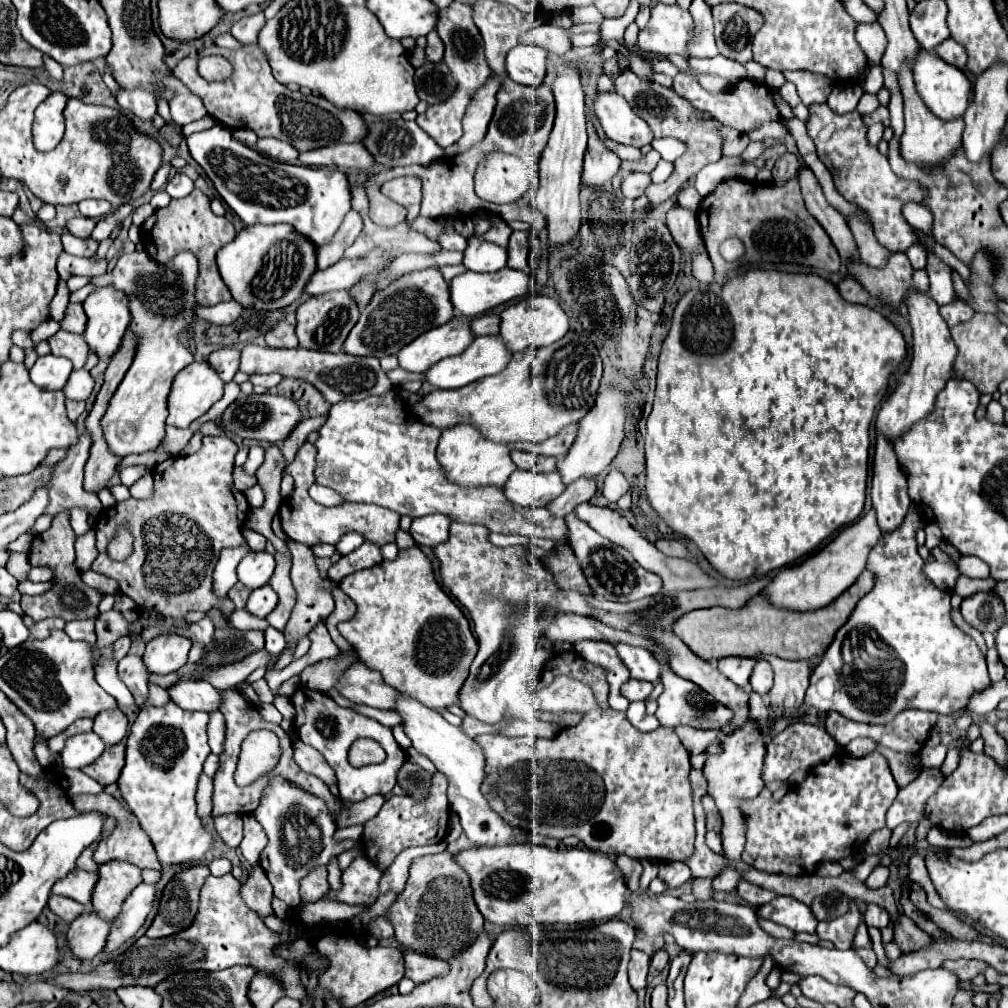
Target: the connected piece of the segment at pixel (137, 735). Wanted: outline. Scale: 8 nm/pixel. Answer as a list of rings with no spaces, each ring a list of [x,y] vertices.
[[[174,701],[162,707],[142,705],[126,739],[126,765],[118,787],[128,809],[152,839],[162,863],[206,863],[214,845],[212,835],[196,815],[196,783],[210,755],[206,743],[208,713],[186,711]]]

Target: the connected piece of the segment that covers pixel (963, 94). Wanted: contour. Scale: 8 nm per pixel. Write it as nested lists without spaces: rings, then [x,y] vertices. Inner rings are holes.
[[[920,49],[916,65],[914,65],[914,83],[916,83],[916,91],[918,91],[920,99],[936,117],[940,117],[944,121],[954,121],[954,119],[964,117],[964,113],[970,105],[972,83],[968,81],[968,77],[964,75],[962,69],[948,65],[948,63],[940,61],[938,57],[932,57],[932,53],[926,49]]]

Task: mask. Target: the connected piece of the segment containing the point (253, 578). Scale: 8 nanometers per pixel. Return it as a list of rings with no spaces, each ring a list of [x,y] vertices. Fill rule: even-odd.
[[[250,551],[238,565],[238,581],[250,589],[258,589],[272,577],[274,565],[274,557],[268,551]]]

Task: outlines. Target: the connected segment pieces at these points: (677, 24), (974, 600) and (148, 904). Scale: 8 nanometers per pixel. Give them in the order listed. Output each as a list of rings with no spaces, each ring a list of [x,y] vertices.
[[[658,3],[652,9],[652,17],[644,31],[638,35],[638,47],[644,53],[654,55],[668,55],[668,53],[680,53],[686,59],[688,55],[688,43],[694,37],[694,21],[692,15],[678,5],[664,5]]]
[[[990,589],[990,591],[978,591],[962,601],[962,617],[976,627],[978,631],[990,631],[996,633],[1000,625],[1006,621],[1004,617],[1004,605],[1000,597]]]
[[[140,883],[130,893],[120,917],[112,923],[112,933],[108,935],[106,951],[114,951],[116,947],[120,947],[144,925],[148,913],[154,907],[154,899],[156,899],[156,885],[150,883]]]

